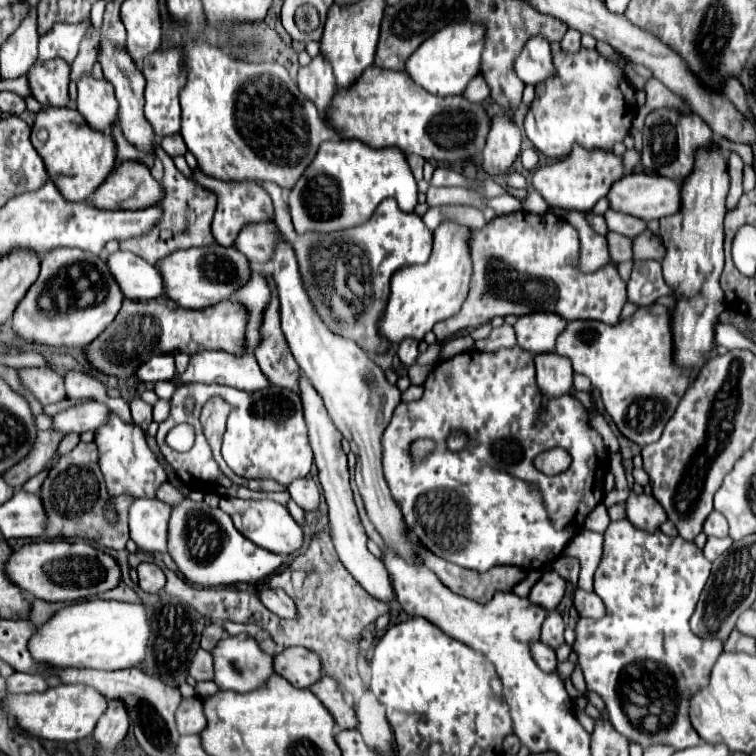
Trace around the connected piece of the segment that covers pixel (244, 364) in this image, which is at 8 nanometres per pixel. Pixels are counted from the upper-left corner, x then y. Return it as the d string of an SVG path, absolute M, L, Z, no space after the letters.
M198 352L184 374L182 382L202 382L202 384L226 384L238 390L254 392L270 386L270 380L262 374L254 354L234 356L226 352Z

